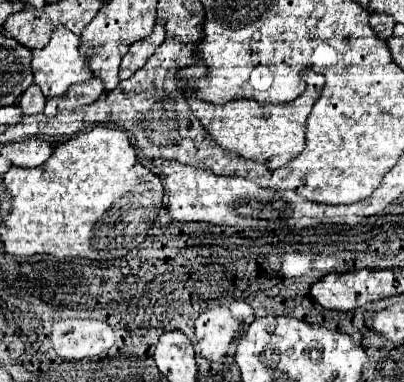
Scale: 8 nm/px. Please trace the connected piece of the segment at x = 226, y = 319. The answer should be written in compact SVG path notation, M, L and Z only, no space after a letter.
M224 306L202 312L196 318L196 338L200 354L212 362L218 362L228 354L230 342L236 338L240 322Z

